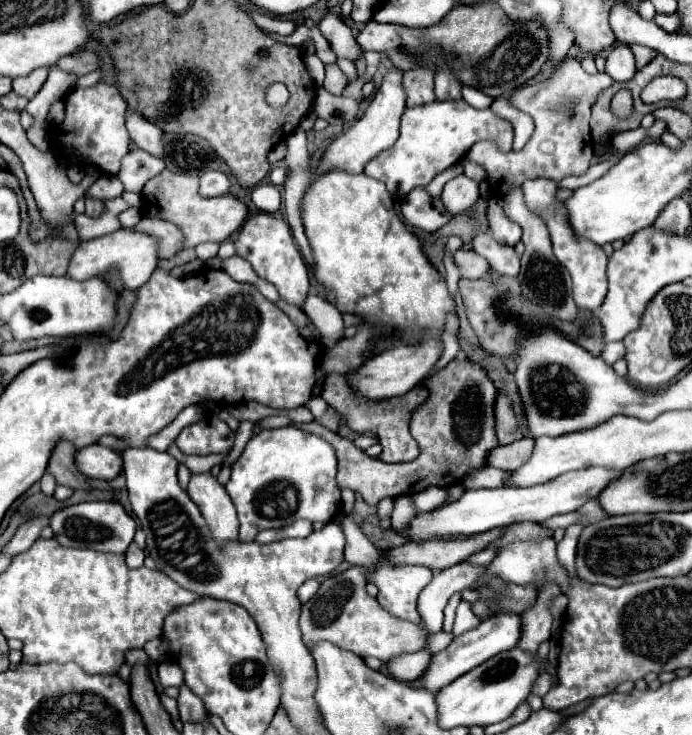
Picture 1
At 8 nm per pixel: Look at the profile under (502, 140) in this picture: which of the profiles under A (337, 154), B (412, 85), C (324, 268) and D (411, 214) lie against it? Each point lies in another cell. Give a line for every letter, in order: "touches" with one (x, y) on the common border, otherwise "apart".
A: touches (389, 147)
B: touches (422, 104)
C: touches (380, 181)
D: touches (410, 190)

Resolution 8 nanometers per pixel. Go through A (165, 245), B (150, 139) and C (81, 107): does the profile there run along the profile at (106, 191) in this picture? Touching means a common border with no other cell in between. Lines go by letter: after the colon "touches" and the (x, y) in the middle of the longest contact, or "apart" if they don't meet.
A: apart
B: apart
C: touches (108, 173)

